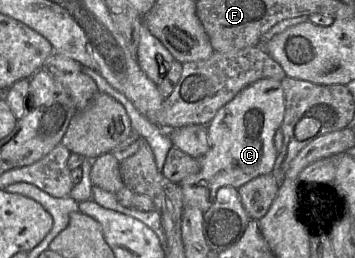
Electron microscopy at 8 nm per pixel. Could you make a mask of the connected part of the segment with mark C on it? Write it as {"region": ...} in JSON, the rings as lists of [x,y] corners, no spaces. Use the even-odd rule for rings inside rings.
{"region":[[[264,78],[246,86],[231,101],[218,110],[207,125],[209,150],[198,161],[200,170],[184,178],[181,187],[185,207],[196,207],[206,212],[213,204],[217,191],[224,186],[240,188],[252,179],[271,173],[278,155],[274,135],[285,115],[285,97],[281,81]]]}

